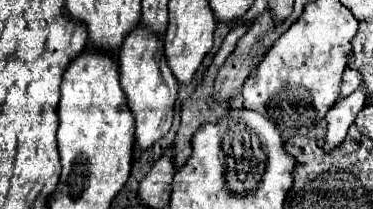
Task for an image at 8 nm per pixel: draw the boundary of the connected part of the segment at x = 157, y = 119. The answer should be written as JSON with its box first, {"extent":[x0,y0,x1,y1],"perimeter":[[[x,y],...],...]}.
{"extent":[118,22,178,152],"perimeter":[[[142,22],[126,36],[118,50],[120,84],[128,96],[128,106],[136,118],[136,150],[144,152],[172,126],[174,102],[178,96],[178,82],[170,72],[164,56],[164,38],[142,28]]]}

